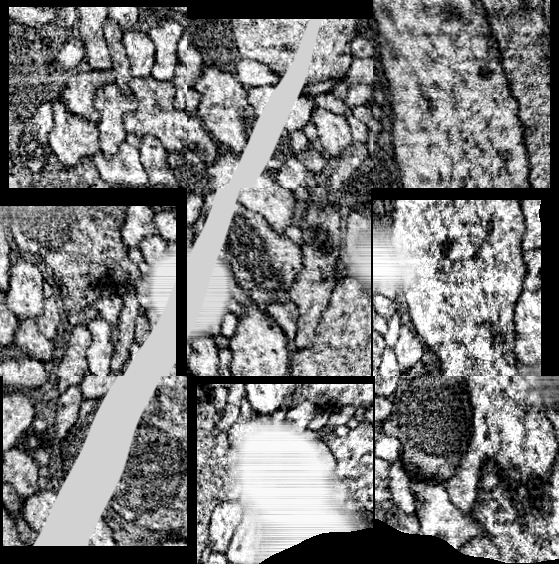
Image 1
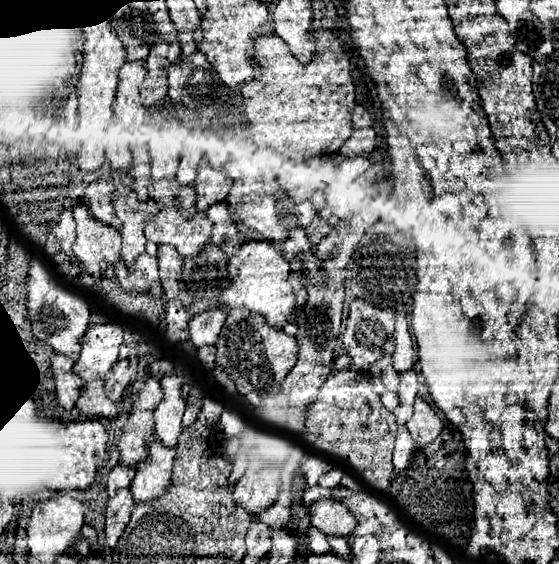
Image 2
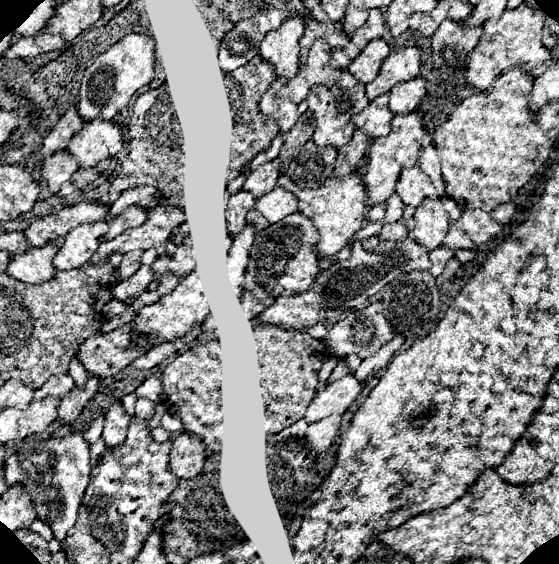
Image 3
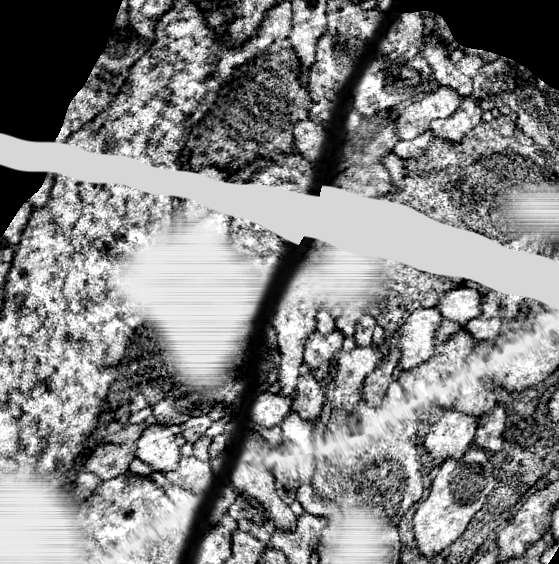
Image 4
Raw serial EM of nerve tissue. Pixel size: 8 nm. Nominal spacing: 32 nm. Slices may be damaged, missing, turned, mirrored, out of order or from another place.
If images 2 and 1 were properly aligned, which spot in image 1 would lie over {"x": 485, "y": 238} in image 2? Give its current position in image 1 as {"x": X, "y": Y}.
{"x": 481, "y": 149}

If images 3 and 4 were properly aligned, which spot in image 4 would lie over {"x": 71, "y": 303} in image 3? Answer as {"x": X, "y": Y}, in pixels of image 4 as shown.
{"x": 406, "y": 277}

